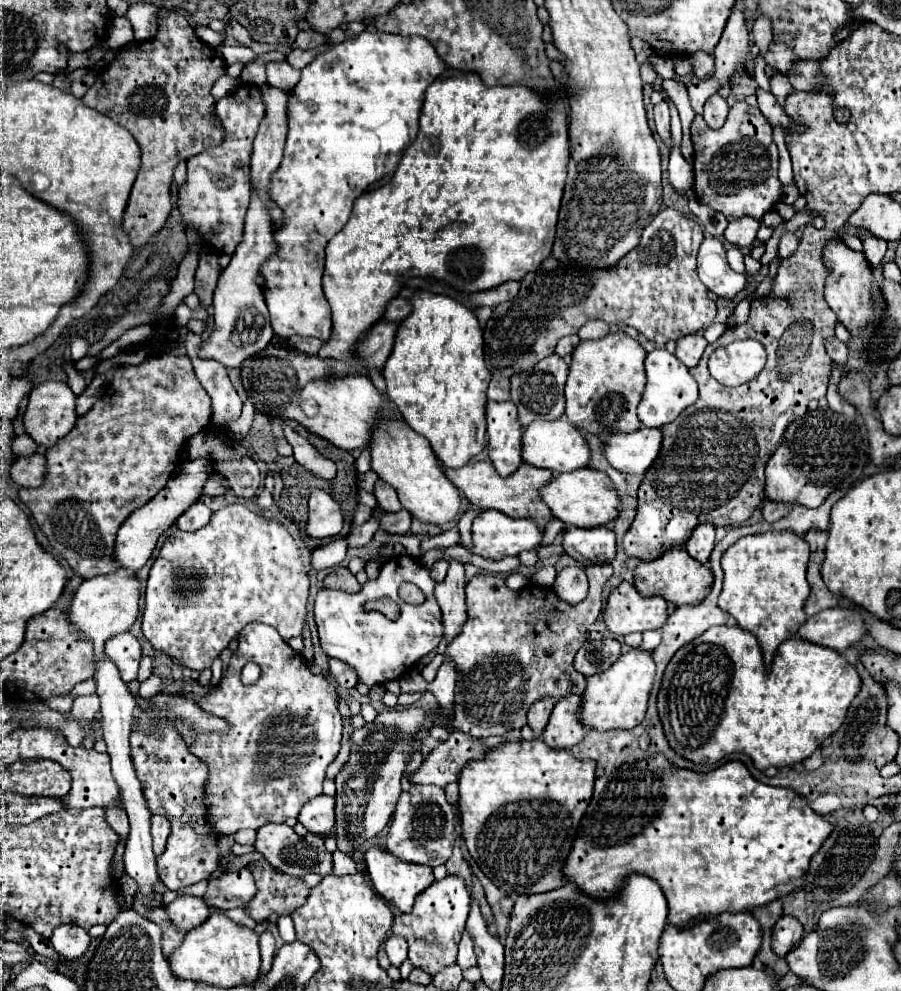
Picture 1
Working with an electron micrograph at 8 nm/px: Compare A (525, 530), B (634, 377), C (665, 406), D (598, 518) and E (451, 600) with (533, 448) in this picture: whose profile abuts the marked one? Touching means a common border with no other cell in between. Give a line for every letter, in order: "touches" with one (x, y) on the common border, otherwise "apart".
A: apart
B: touches (572, 424)
C: apart
D: touches (572, 470)
E: apart

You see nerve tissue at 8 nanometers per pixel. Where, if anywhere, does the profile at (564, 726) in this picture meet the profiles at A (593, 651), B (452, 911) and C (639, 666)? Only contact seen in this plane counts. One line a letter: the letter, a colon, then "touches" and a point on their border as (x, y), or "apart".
A: apart
B: apart
C: touches (578, 713)

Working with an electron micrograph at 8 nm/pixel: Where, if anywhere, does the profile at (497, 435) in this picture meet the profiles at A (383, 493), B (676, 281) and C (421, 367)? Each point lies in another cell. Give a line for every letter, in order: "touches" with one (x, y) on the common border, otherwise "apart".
A: apart
B: touches (498, 401)
C: touches (486, 422)

